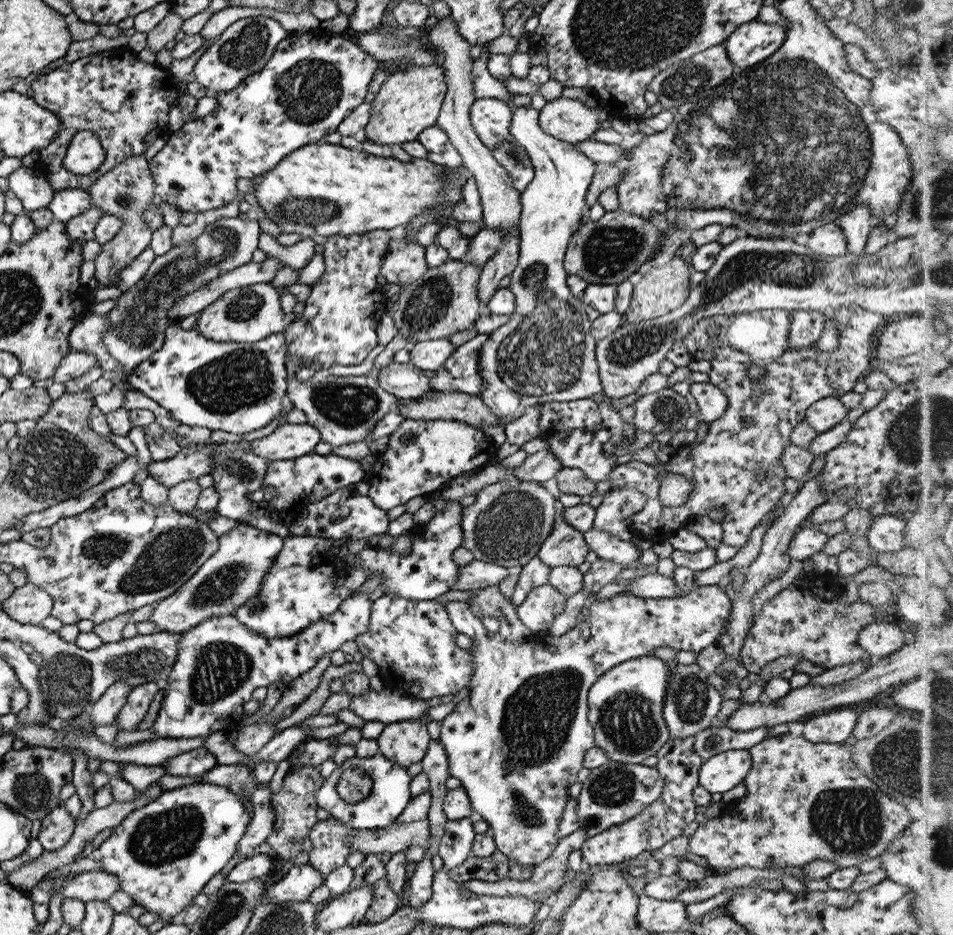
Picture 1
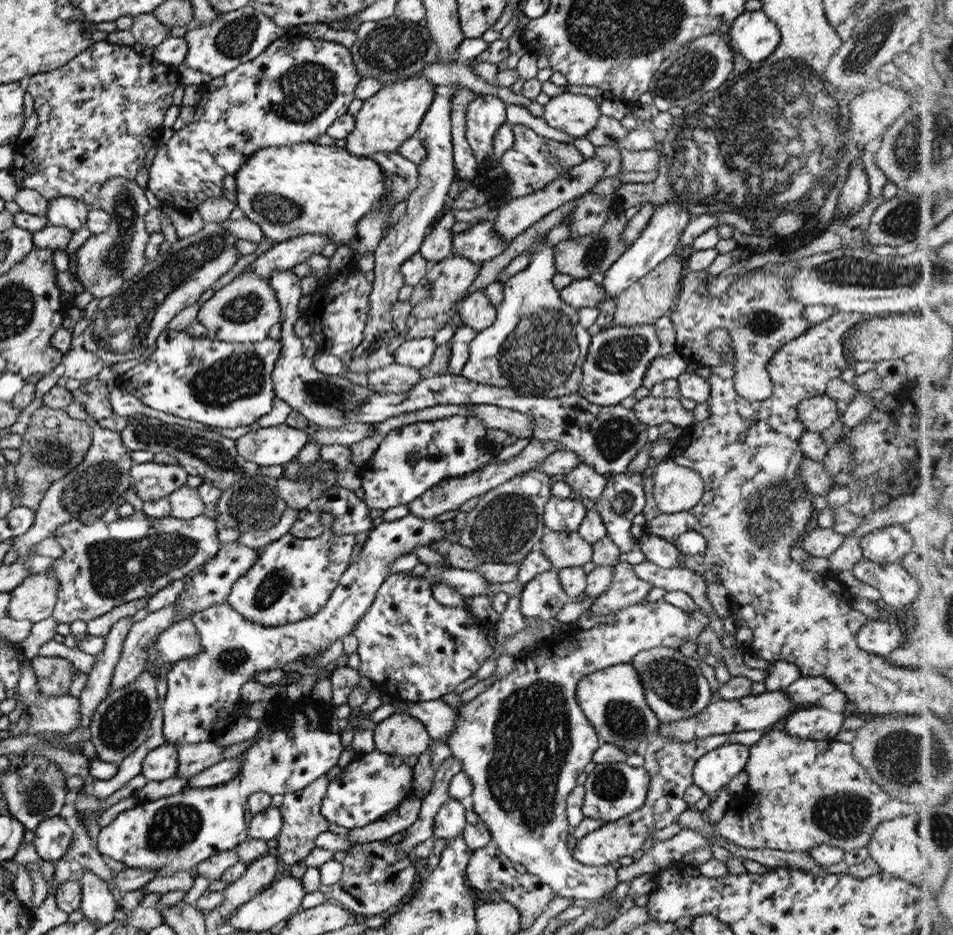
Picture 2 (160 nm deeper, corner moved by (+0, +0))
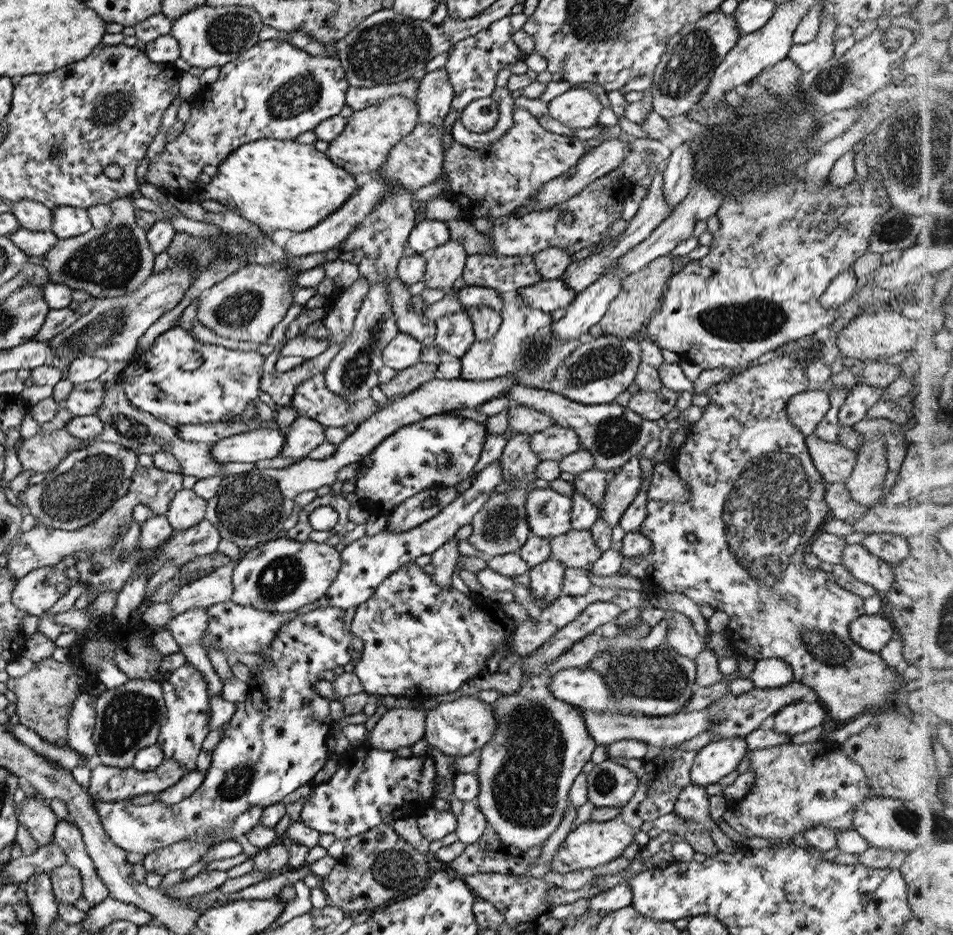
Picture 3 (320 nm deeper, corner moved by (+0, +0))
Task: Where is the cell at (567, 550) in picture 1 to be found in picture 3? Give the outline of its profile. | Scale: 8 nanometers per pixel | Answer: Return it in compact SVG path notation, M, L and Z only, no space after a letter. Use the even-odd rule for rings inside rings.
M569 530L548 540L553 560L557 560L563 568L585 569L600 556L600 551L591 539L590 532Z

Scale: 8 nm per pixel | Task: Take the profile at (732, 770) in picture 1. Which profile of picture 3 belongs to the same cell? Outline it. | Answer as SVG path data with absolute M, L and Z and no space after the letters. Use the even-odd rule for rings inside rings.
M725 737L710 741L696 751L689 770L690 782L707 786L737 769L745 751L744 739Z

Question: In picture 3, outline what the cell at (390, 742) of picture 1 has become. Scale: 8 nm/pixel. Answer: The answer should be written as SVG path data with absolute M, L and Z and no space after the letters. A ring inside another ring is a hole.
M423 708L387 709L375 722L368 747L395 751L401 746L411 746L424 734L424 713Z

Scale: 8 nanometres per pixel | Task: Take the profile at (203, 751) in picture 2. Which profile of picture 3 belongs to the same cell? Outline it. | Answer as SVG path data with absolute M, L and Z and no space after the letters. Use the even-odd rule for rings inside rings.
M164 759L157 768L150 771L138 771L132 767L127 769L117 769L98 764L91 765L90 781L88 793L97 801L129 801L130 798L138 794L157 794L169 785L175 784L187 772L185 767L181 767L177 761Z

